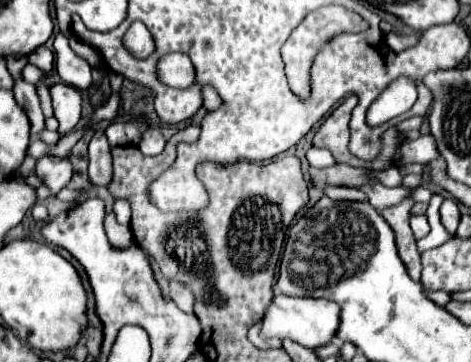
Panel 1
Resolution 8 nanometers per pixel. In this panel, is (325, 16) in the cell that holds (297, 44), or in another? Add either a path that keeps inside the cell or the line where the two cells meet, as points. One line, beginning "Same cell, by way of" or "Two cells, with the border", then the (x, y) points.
Same cell, by way of (314, 32)

